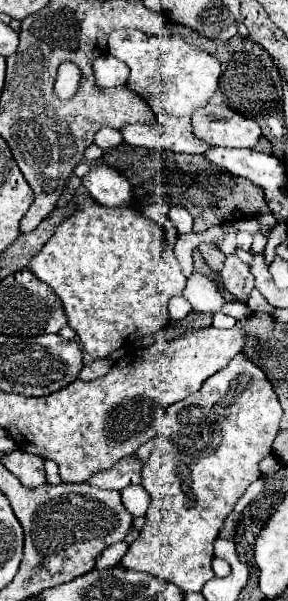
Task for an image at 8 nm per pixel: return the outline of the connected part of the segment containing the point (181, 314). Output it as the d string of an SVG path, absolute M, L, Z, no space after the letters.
M176 296L176 298L170 300L170 318L172 318L172 320L182 320L182 318L186 318L190 312L192 312L192 308L190 308L190 304L186 302L184 296Z

